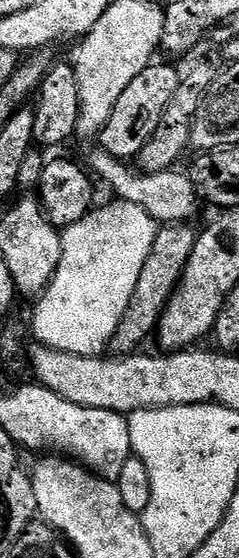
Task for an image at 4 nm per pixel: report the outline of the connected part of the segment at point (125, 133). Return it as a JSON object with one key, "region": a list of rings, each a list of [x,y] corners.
{"region":[[[158,63],[142,69],[142,73],[138,73],[138,77],[134,77],[134,81],[126,85],[122,97],[118,97],[118,105],[114,105],[110,121],[106,121],[98,136],[99,146],[106,153],[132,161],[139,156],[142,145],[146,145],[146,141],[154,137],[154,129],[158,129],[158,121],[162,121],[162,113],[166,113],[166,105],[170,105],[170,97],[174,97],[174,89],[178,89],[182,78],[181,72]]]}

